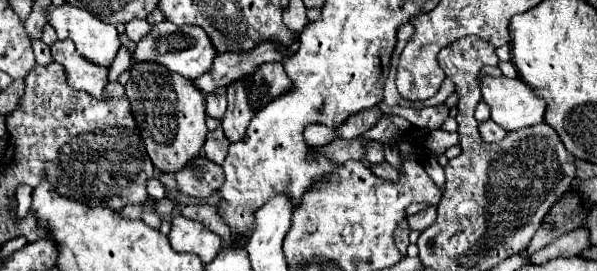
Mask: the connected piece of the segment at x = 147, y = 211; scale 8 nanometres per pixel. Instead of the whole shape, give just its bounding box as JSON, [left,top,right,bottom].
[141,197,161,229]

